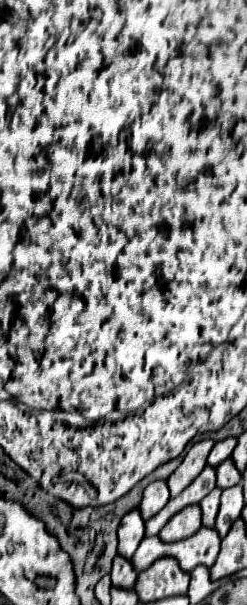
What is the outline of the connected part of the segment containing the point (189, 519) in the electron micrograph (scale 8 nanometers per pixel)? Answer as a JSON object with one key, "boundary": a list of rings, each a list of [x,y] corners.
{"boundary":[[[187,505],[167,521],[167,525],[159,531],[159,537],[163,537],[163,541],[181,541],[183,537],[191,537],[191,533],[195,533],[195,529],[199,527],[201,527],[201,507]]]}

